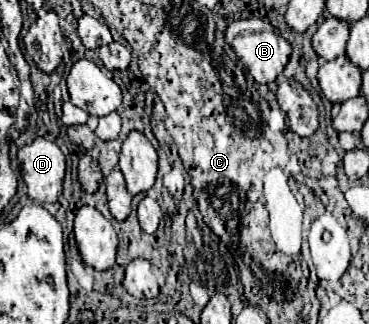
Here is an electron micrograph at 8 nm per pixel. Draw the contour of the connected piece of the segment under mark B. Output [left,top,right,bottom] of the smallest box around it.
[225,18,291,84]

